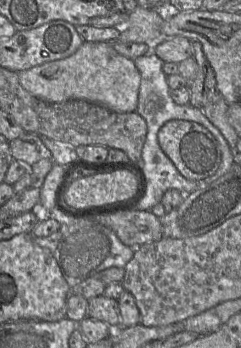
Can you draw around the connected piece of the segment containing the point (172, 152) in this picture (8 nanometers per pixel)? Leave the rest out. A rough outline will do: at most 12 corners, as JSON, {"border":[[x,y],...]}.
{"border":[[171,120],[159,130],[163,152],[188,180],[214,175],[216,138],[203,125]]}

